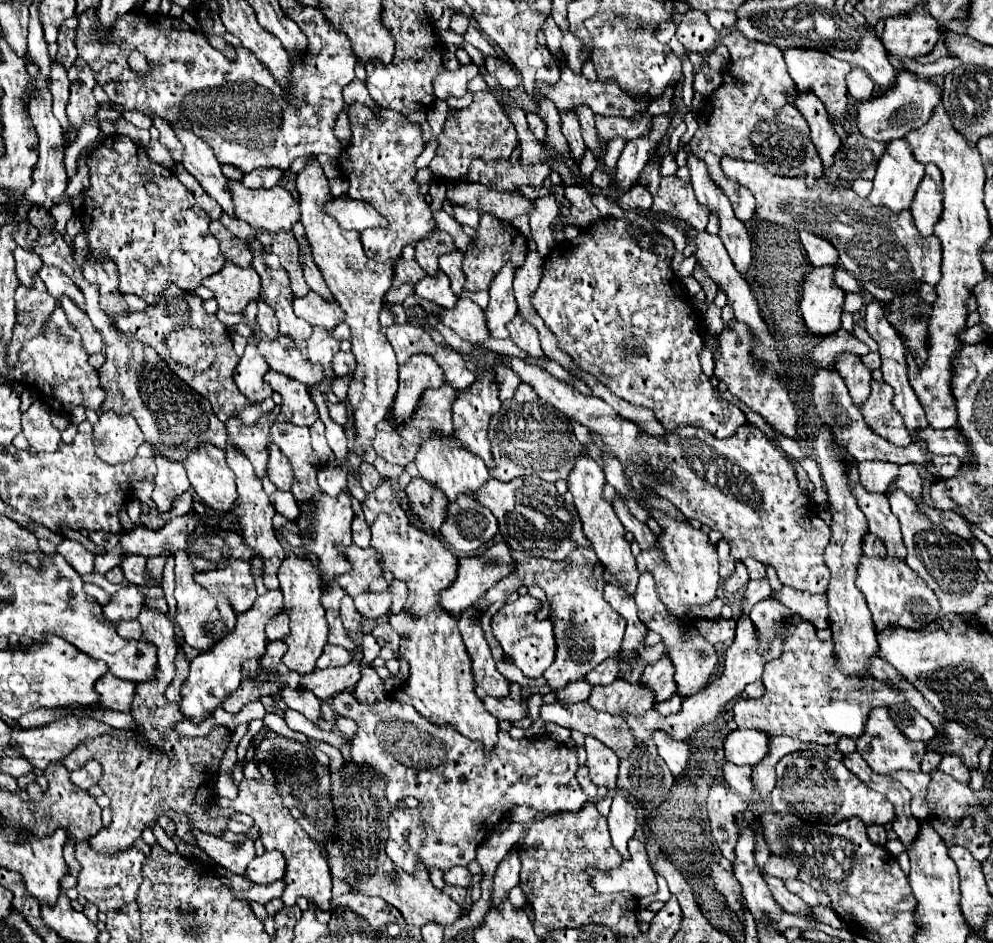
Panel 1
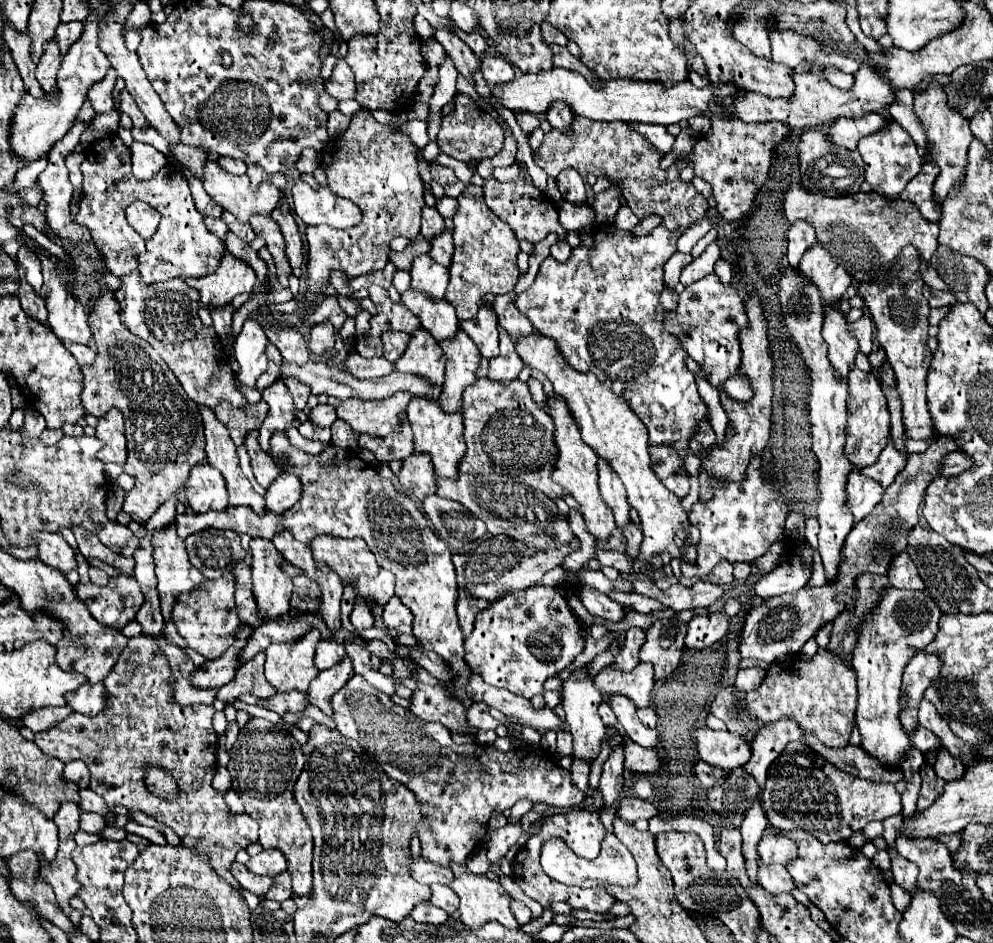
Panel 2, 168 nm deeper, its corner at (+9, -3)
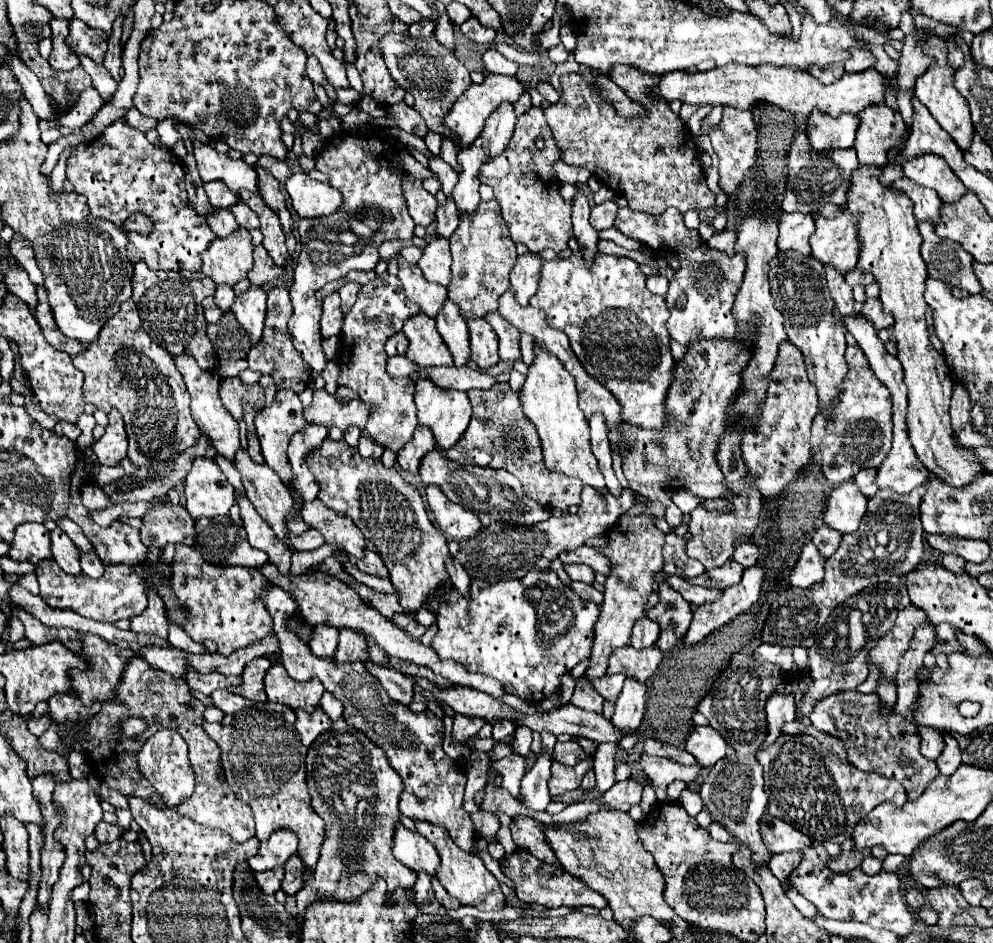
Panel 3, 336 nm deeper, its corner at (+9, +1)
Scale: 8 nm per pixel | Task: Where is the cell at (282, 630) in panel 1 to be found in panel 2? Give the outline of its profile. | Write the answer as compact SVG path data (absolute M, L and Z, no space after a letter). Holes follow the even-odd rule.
M253 538L251 540L253 552L253 596L257 602L257 612L263 622L279 620L291 612L291 592L293 584L287 574L281 572L279 564L283 556L271 544L271 540Z

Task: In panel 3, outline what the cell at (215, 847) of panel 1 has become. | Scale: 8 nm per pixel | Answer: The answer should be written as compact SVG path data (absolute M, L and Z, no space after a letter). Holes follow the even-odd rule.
M279 866L279 868L265 870L265 872L255 872L255 880L259 882L261 892L265 892L265 894L275 894L275 892L281 888L283 874L285 874L285 870L283 870L283 866Z

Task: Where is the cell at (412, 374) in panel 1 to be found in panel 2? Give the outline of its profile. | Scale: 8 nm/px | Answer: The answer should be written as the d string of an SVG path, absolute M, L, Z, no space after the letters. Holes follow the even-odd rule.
M419 328L413 332L403 356L395 362L395 370L423 376L425 380L431 380L431 384L443 384L443 350L427 330Z

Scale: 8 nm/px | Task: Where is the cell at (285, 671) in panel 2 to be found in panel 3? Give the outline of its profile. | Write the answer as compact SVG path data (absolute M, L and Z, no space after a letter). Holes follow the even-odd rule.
M273 662L265 676L265 694L269 702L283 704L291 710L307 710L313 712L319 708L319 700L323 696L325 688L319 680L307 680L297 682L291 676L287 676L281 662Z

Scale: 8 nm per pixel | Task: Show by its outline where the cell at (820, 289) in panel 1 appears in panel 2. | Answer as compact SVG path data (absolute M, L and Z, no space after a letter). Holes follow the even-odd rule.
M821 244L803 254L797 270L819 288L823 302L839 302L851 284L849 272L839 266Z

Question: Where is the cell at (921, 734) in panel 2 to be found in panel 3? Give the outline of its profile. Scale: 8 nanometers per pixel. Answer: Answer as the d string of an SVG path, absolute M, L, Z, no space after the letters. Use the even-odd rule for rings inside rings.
M921 728L921 754L929 760L937 760L943 752L943 736L939 730L933 728Z

